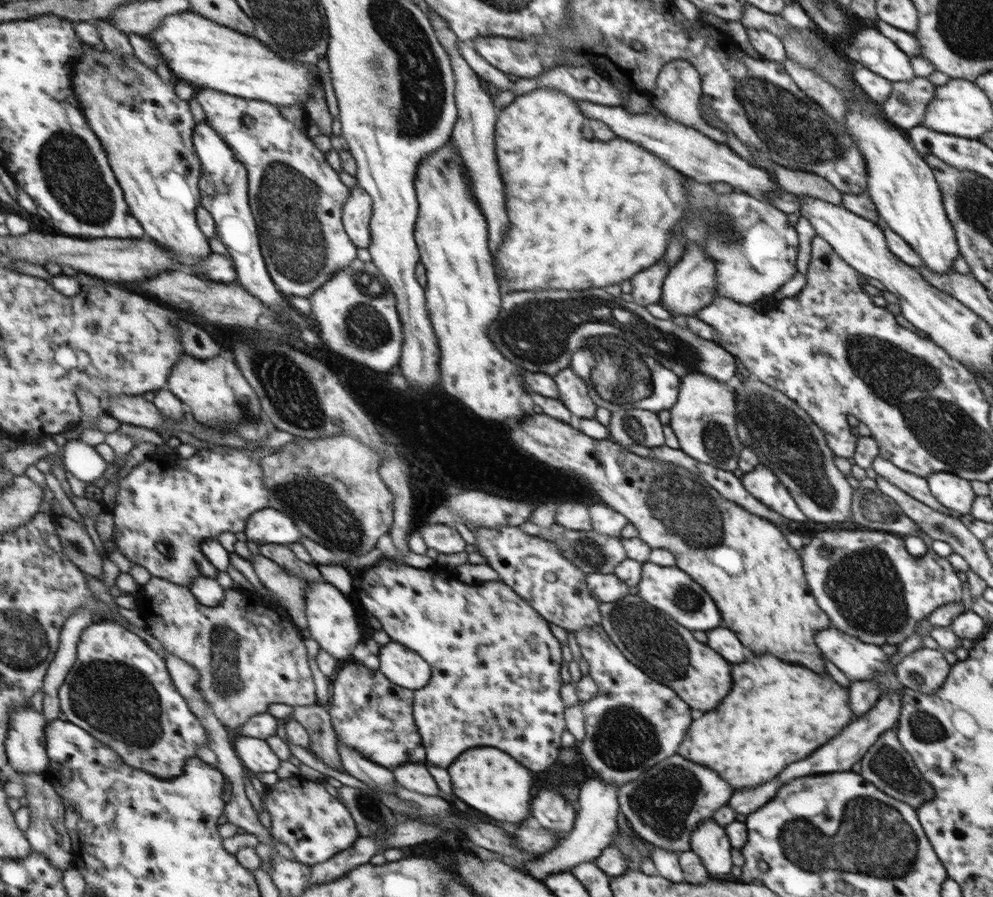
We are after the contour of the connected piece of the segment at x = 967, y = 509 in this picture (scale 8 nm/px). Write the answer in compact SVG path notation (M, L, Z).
M938 472L926 478L930 493L947 510L958 515L970 515L977 499L971 481L954 473Z

